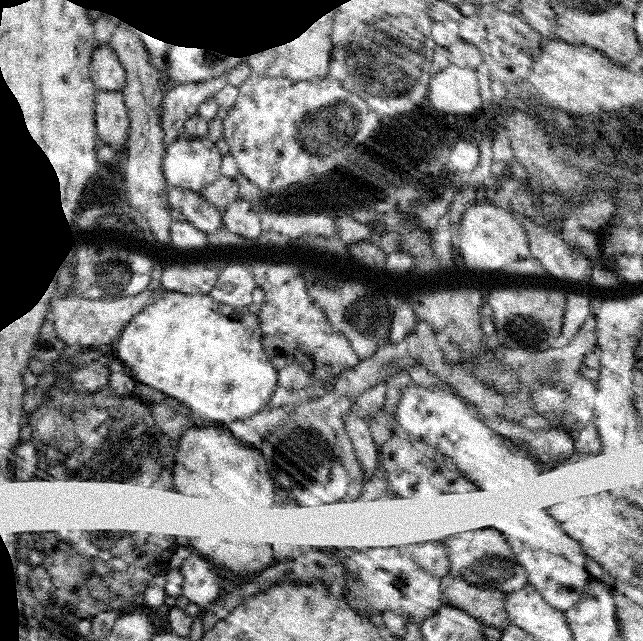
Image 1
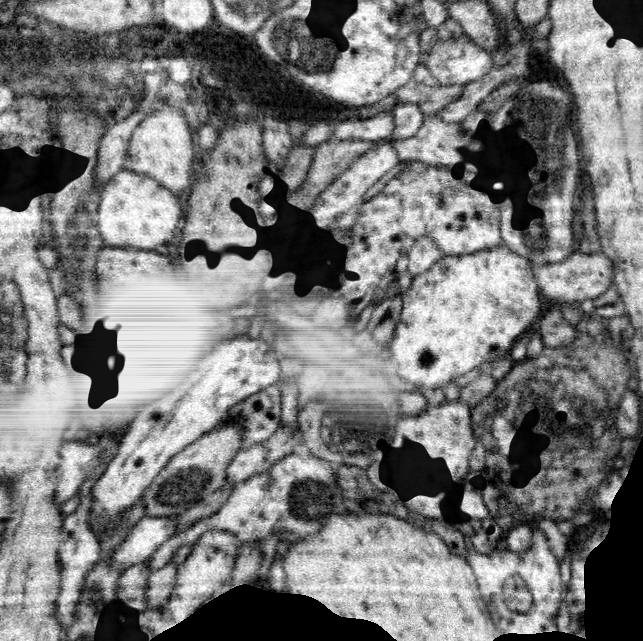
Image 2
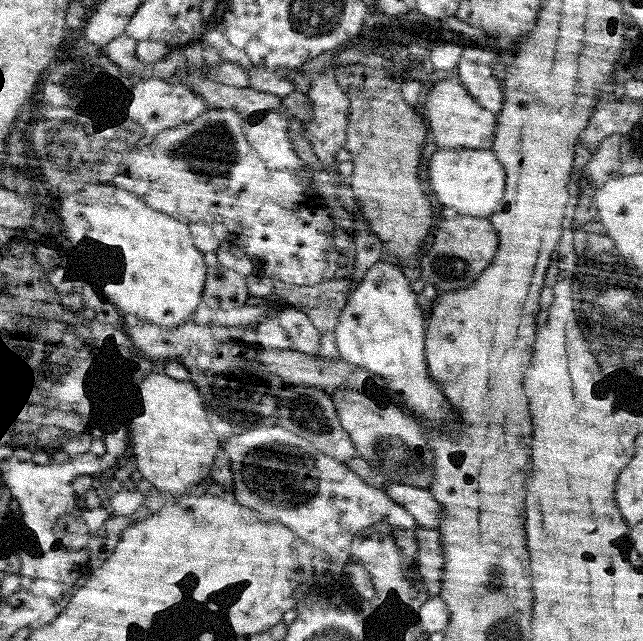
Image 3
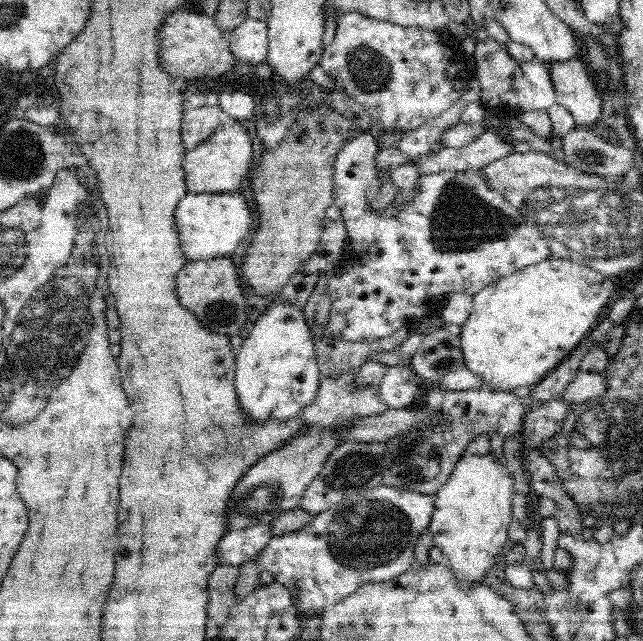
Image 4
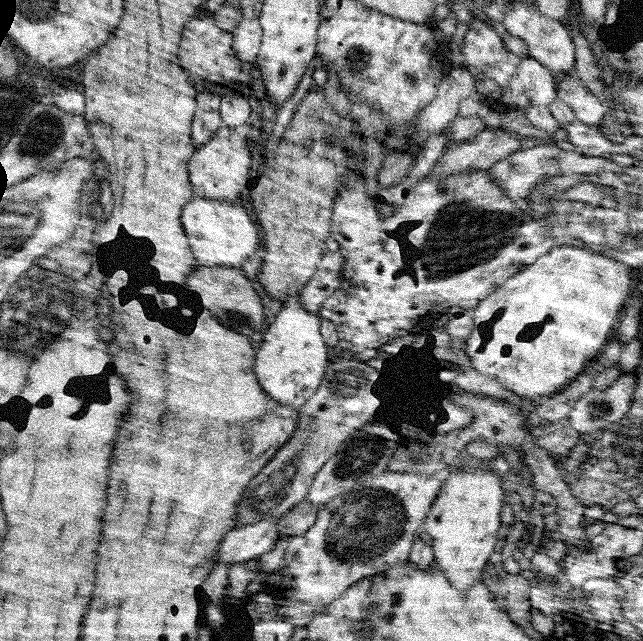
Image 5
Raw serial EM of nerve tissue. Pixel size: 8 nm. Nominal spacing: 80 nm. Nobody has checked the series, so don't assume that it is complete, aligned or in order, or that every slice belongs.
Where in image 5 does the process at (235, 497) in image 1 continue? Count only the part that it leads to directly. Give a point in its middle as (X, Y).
(466, 521)

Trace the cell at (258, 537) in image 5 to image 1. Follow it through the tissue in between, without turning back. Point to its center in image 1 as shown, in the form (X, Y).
(527, 609)

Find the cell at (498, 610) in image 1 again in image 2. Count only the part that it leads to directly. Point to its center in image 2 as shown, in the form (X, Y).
(211, 505)

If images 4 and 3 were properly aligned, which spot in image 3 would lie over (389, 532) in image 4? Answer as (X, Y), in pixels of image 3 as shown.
(257, 473)

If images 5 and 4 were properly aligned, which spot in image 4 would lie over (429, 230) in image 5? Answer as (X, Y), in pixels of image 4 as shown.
(436, 206)

